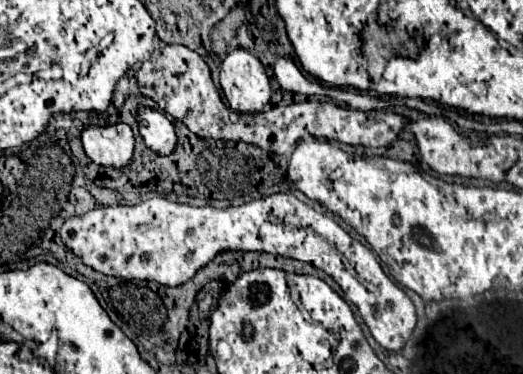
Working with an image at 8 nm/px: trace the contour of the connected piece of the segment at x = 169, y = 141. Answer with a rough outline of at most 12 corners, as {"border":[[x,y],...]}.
{"border":[[138,107],[140,137],[160,155],[174,151],[172,121],[152,107]]}

